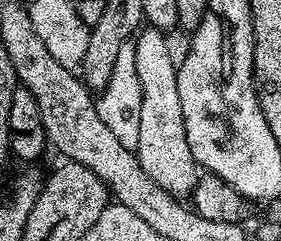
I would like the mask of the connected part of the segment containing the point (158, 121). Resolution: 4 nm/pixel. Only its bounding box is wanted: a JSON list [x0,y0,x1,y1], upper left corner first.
[133,26,200,197]

